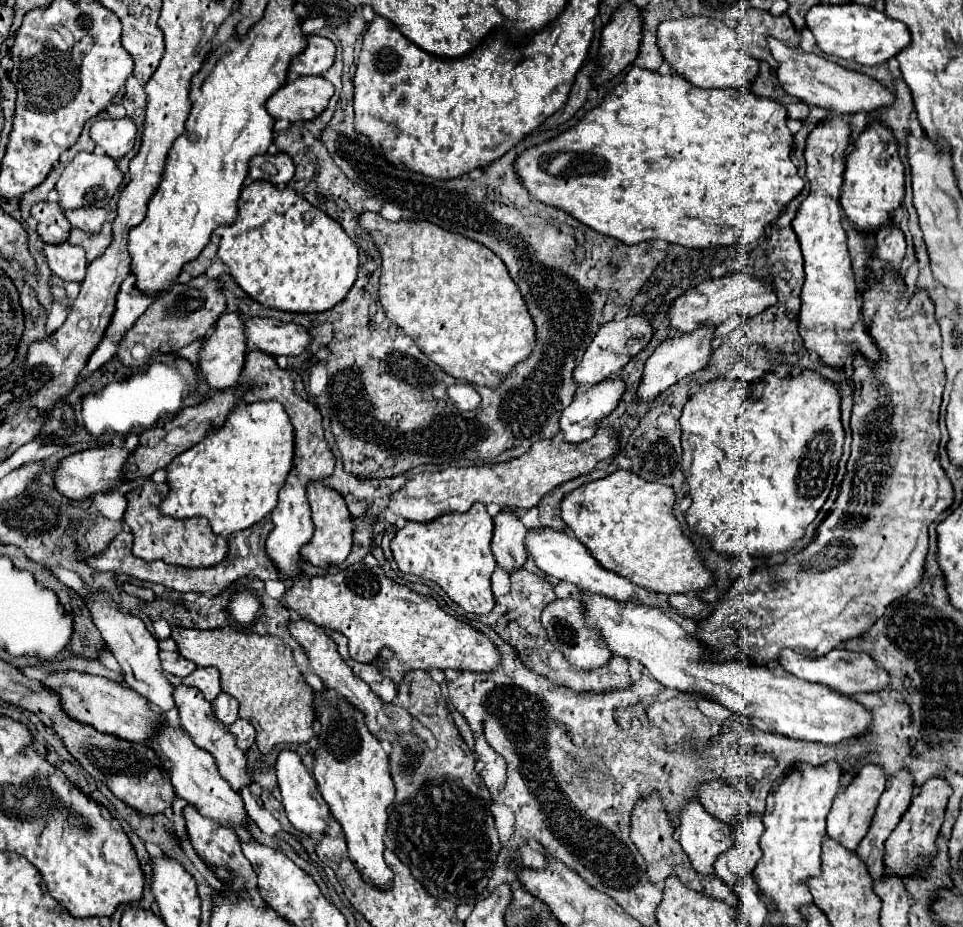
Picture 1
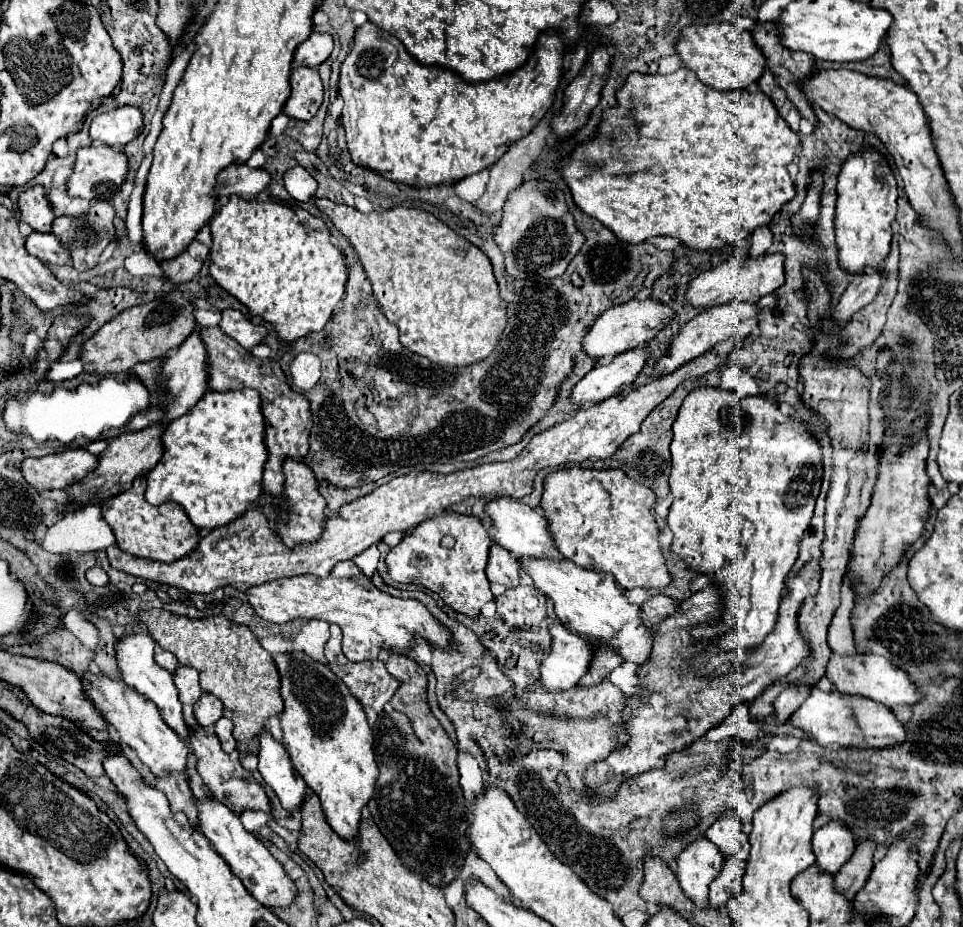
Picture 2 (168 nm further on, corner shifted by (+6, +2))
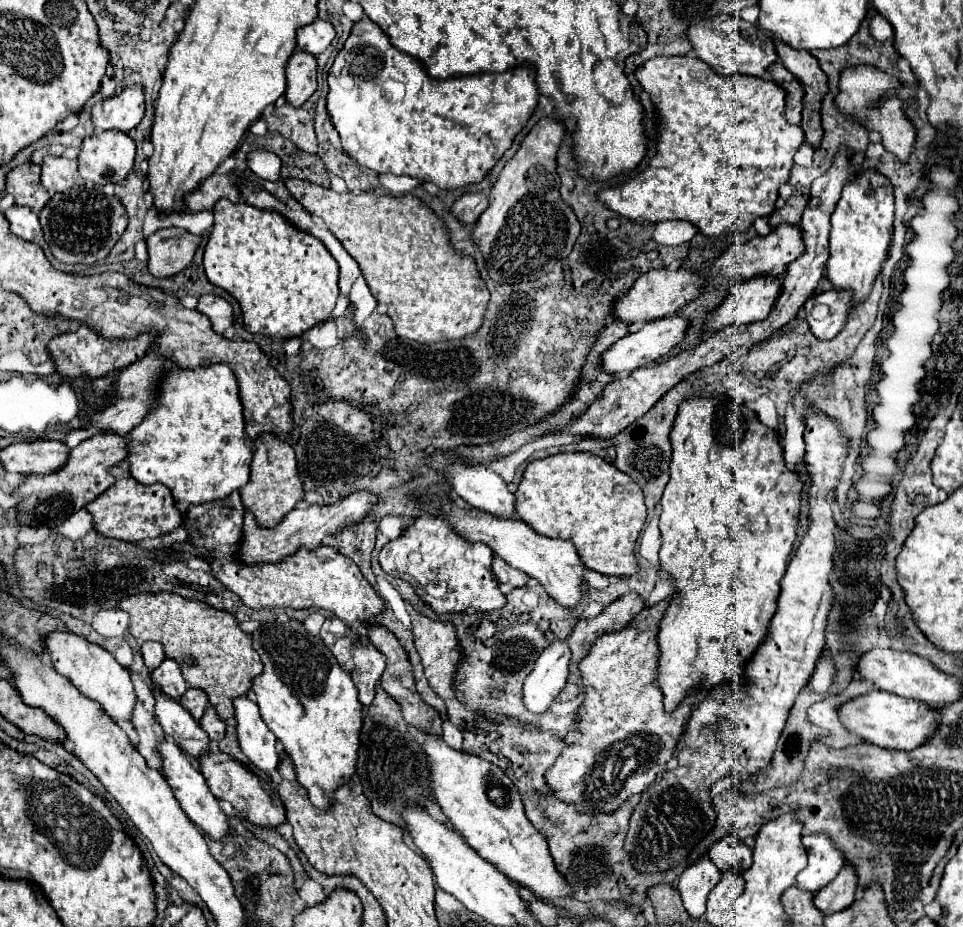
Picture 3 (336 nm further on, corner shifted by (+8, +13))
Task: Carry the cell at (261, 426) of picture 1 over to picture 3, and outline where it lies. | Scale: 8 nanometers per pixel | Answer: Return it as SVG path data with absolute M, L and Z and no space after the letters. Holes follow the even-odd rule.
M210 364L208 368L170 368L164 372L156 406L144 416L144 420L126 434L128 438L128 456L130 476L138 484L164 484L170 488L178 504L200 504L226 498L230 492L242 488L250 478L250 460L252 450L246 444L244 434L244 416L238 396L238 384L234 372L226 364Z

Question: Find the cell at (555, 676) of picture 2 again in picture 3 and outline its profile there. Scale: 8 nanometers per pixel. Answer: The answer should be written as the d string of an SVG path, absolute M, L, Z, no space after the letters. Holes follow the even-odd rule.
M566 640L554 642L540 654L534 670L524 680L522 688L522 702L528 708L528 712L542 714L550 708L552 700L566 686L568 660L570 650Z

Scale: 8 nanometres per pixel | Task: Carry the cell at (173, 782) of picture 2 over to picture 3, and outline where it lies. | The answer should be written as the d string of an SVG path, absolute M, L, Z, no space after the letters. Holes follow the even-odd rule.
M136 700L136 708L132 710L132 726L138 732L138 752L146 758L148 766L160 770L162 758L156 752L156 744L164 740L164 732L160 724L154 720L154 714L144 708L142 700Z

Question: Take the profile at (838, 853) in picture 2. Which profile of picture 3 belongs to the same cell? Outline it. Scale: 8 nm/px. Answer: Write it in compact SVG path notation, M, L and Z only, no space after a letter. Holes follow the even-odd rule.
M824 834L804 836L802 848L808 854L808 866L798 874L796 880L802 890L814 894L836 878L836 874L844 866L844 858L840 856L840 850L832 844L832 840Z

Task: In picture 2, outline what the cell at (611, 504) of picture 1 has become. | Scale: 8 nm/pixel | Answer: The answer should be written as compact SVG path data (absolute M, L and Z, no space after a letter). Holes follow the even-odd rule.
M560 469L546 477L546 485L542 493L542 509L546 511L546 519L556 539L558 551L580 567L590 567L614 575L616 583L622 589L634 589L634 587L662 589L662 587L670 587L674 581L658 543L660 529L652 515L654 503L656 503L656 493L632 481L620 469L602 469L602 471Z

